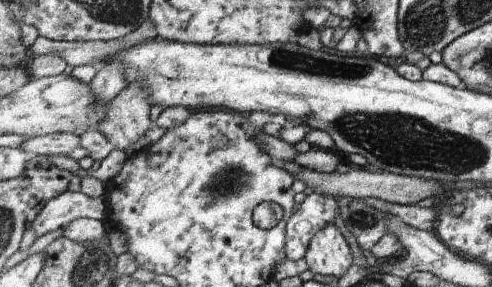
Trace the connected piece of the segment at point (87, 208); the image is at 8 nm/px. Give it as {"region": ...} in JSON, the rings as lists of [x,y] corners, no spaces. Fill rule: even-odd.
{"region":[[[69,192],[55,197],[30,224],[36,237],[64,228],[82,218],[105,221],[105,197],[89,198],[80,192]]]}

